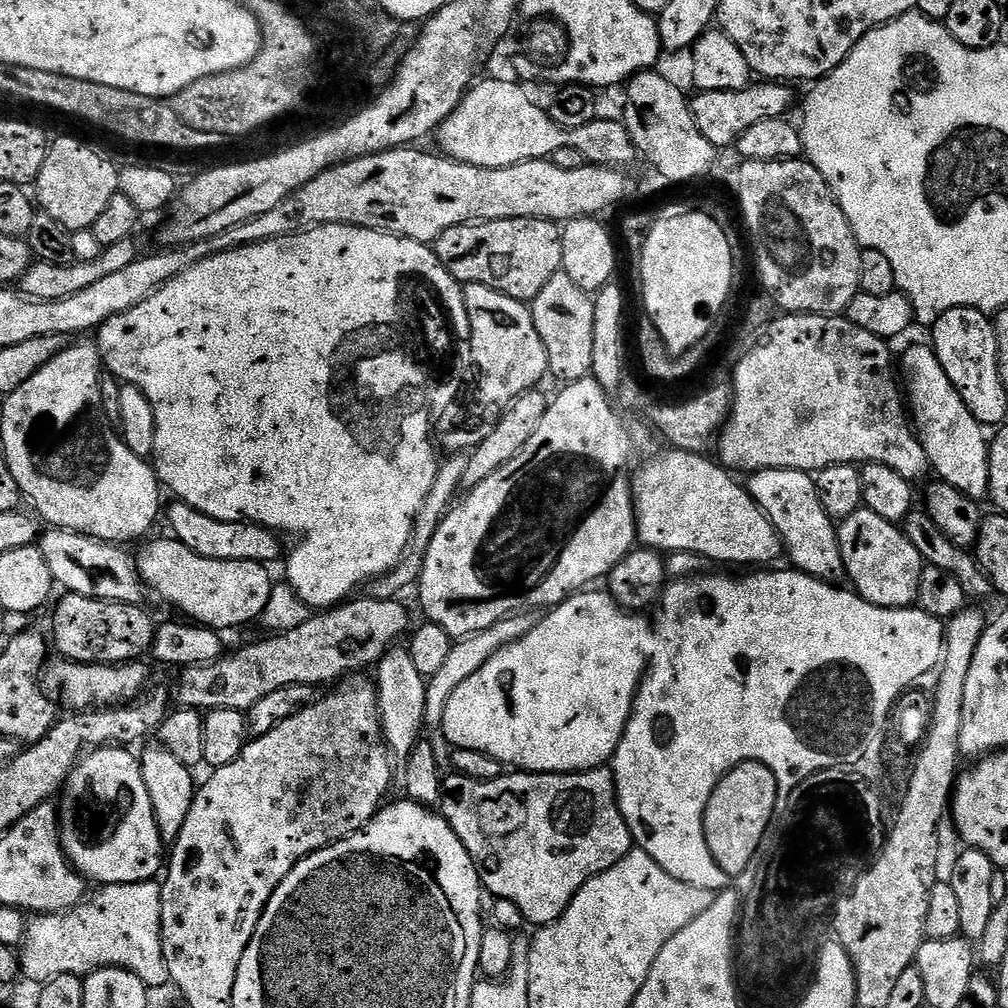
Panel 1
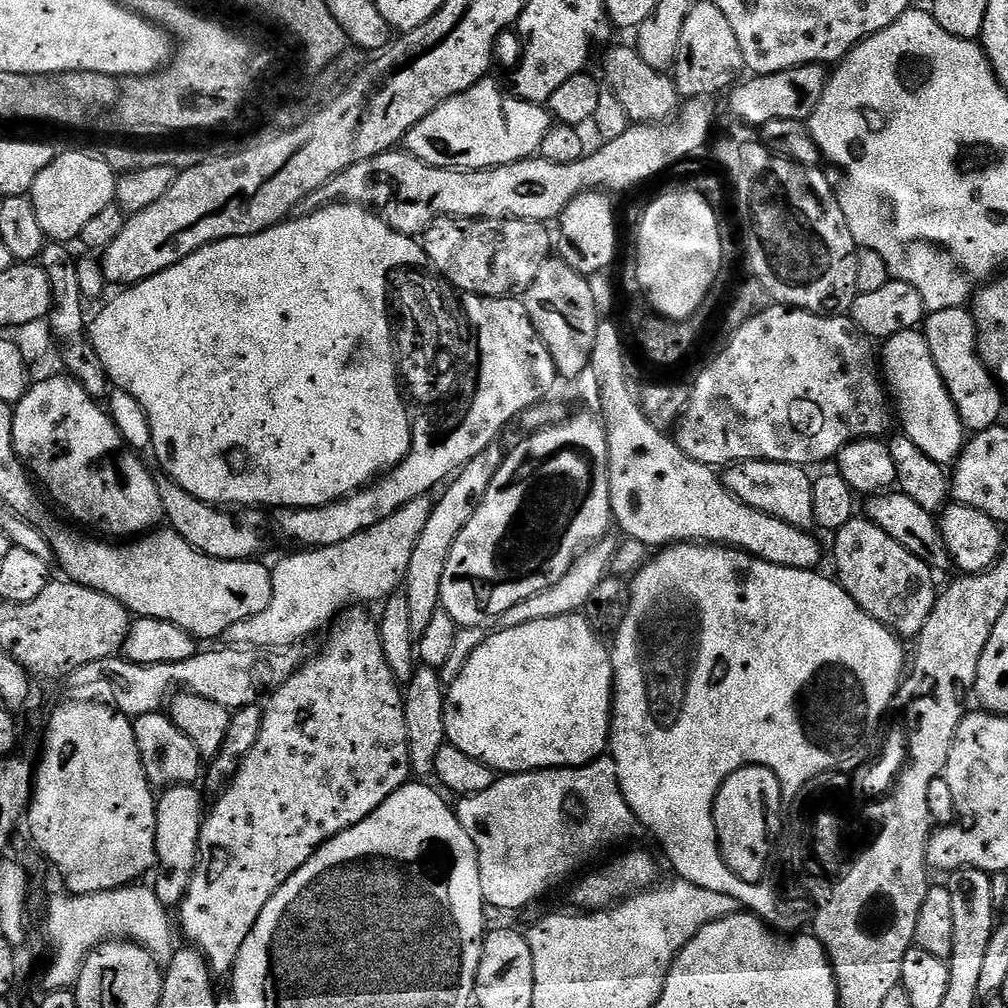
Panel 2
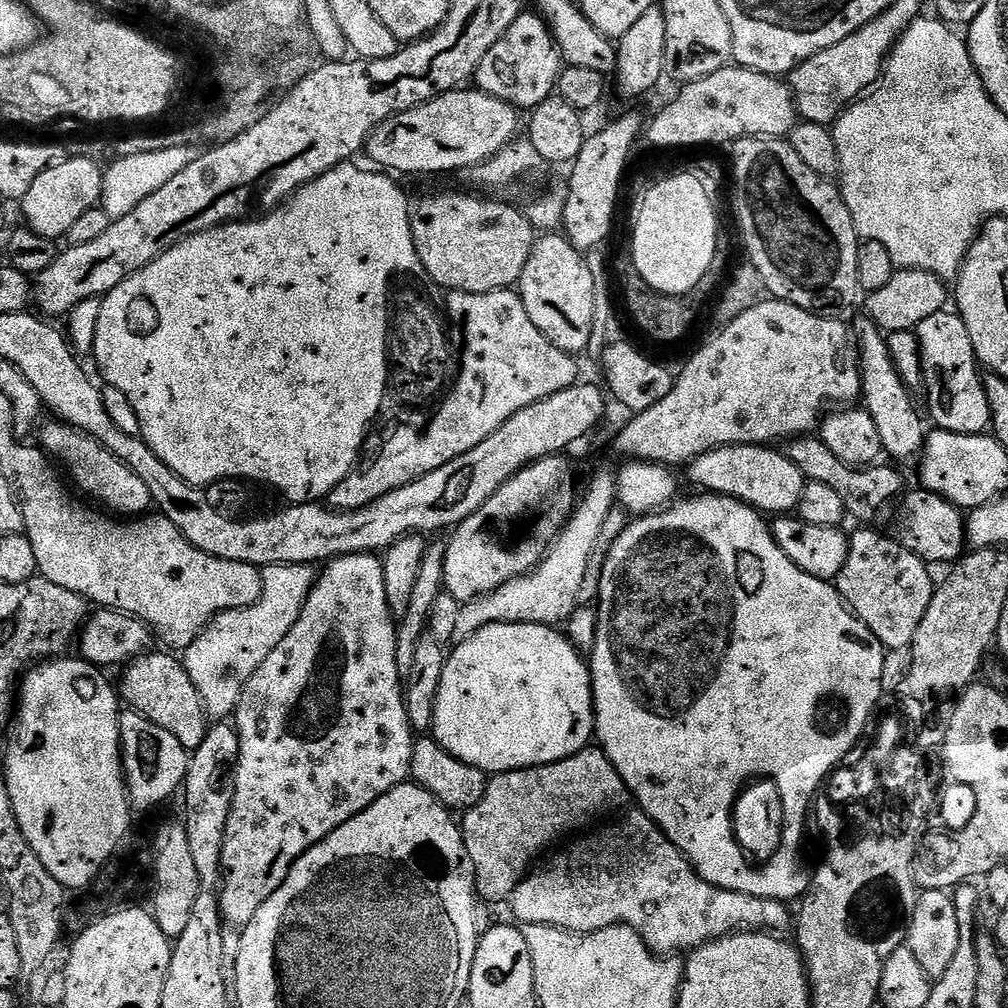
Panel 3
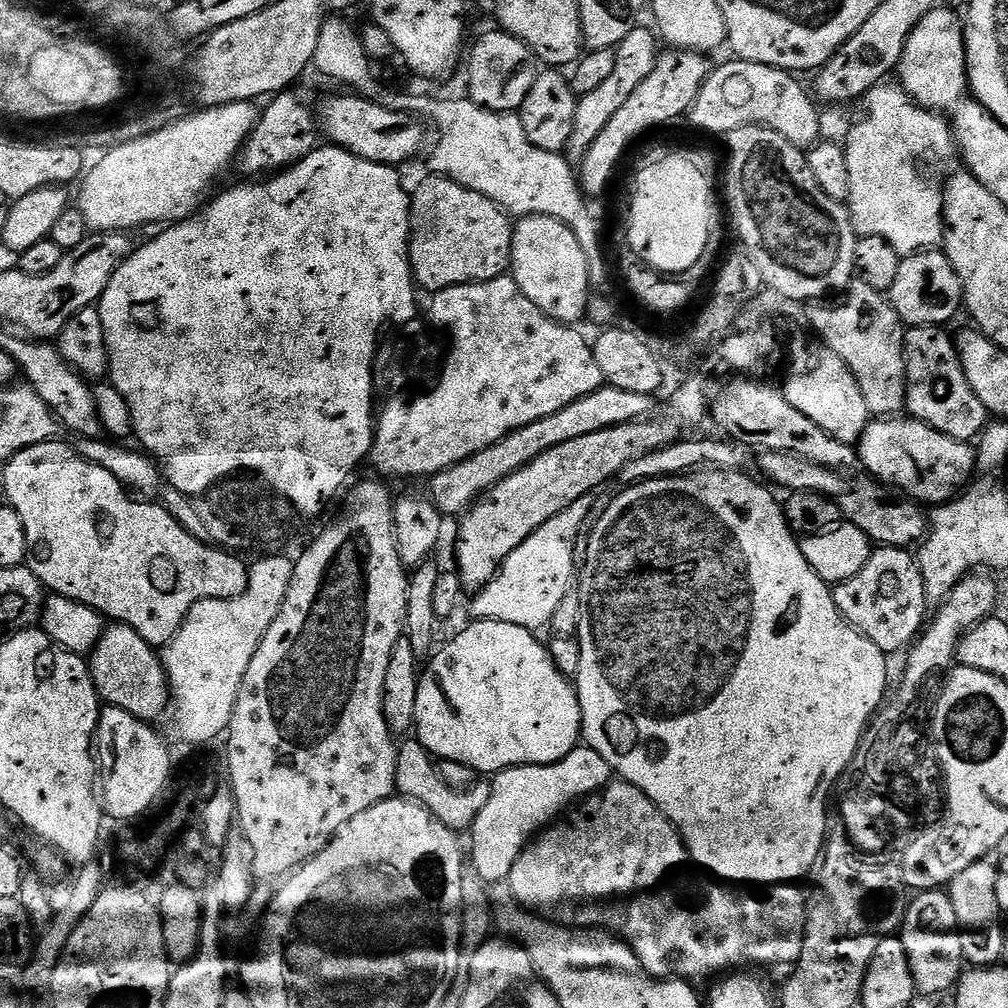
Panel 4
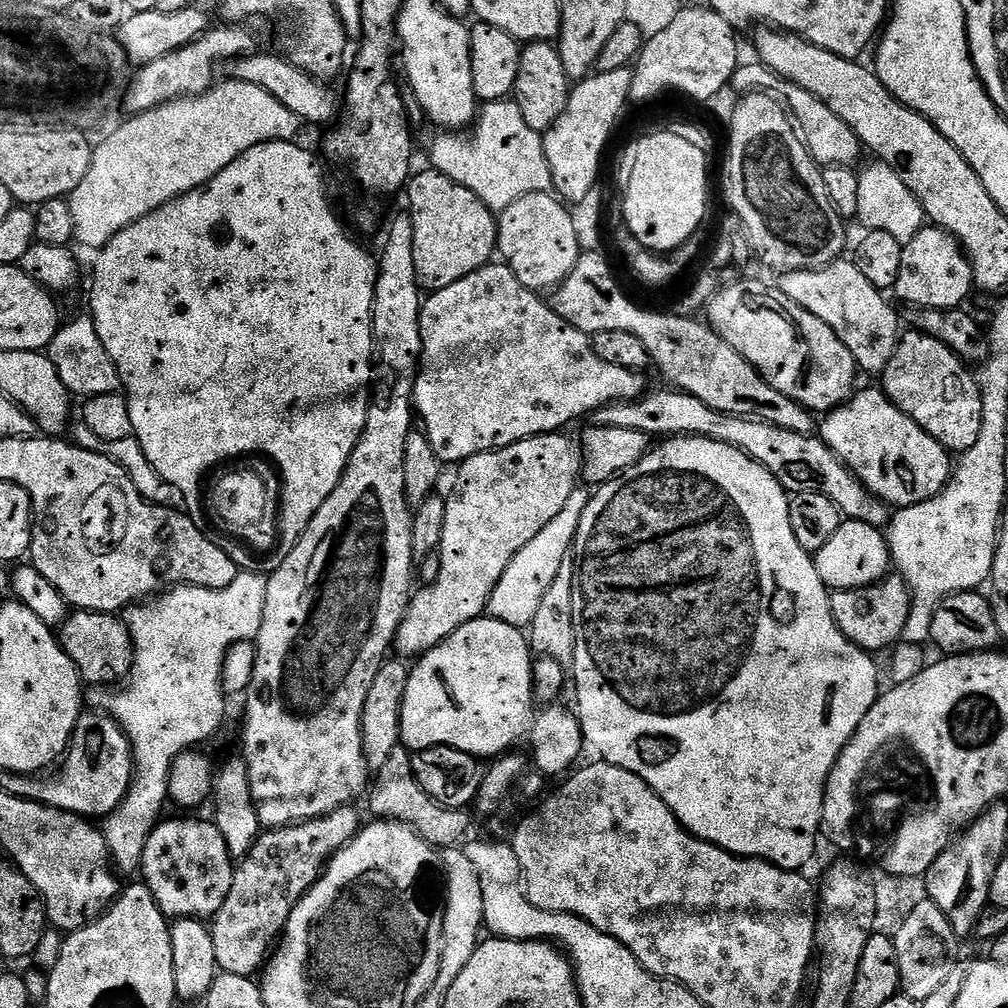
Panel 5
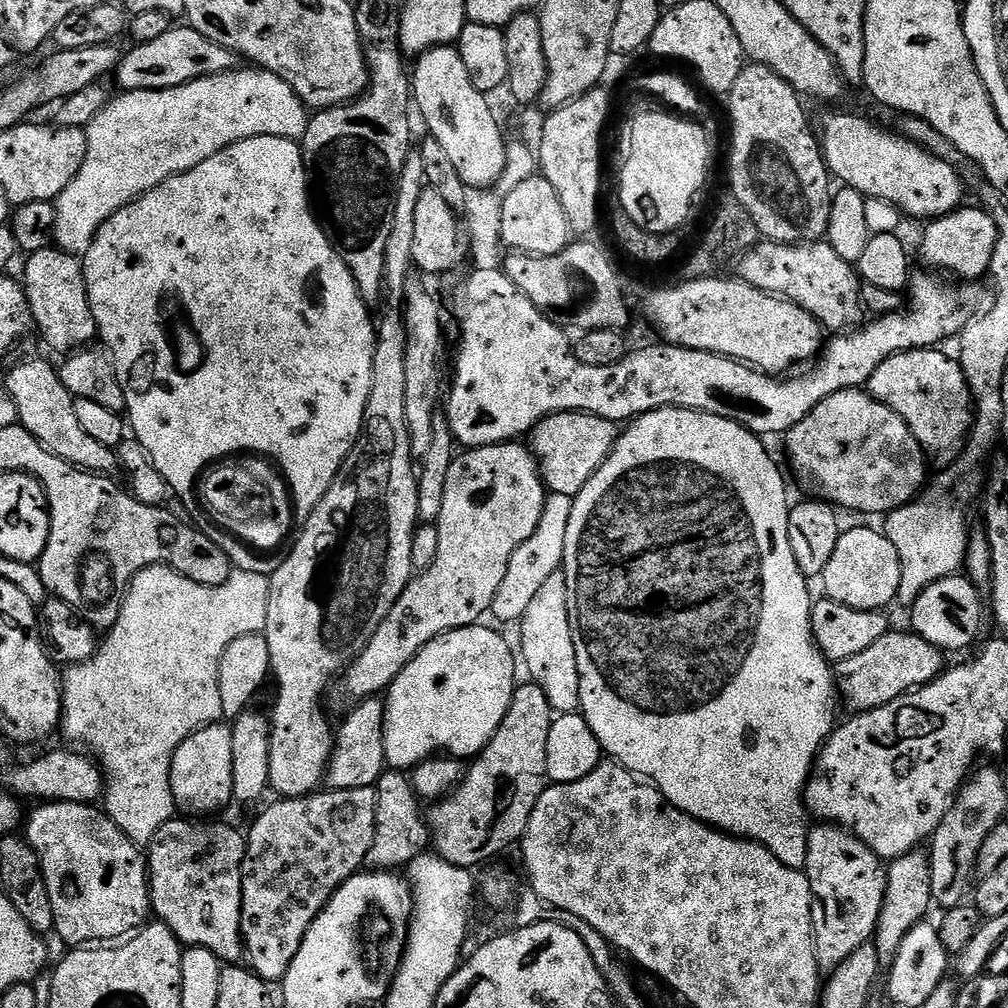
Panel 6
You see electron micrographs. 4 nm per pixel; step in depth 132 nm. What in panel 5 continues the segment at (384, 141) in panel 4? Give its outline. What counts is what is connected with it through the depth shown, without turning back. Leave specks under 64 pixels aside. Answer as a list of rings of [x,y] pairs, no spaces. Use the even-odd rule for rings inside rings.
[[[257,50],[247,56],[239,56],[237,60],[231,61],[227,65],[227,74],[233,80],[241,80],[250,86],[258,86],[262,90],[266,90],[266,94],[270,94],[274,98],[278,98],[278,102],[282,102],[291,113],[297,116],[297,119],[305,123],[312,122],[314,124],[331,123],[338,112],[338,98],[333,92],[323,84],[323,81],[316,79],[300,68],[289,63],[283,55],[275,56],[272,52],[263,52]]]

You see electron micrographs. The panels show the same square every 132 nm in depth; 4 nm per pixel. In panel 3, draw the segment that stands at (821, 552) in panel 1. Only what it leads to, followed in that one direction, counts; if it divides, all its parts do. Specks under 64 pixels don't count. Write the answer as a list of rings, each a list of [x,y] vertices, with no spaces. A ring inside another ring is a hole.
[[[731,444],[722,446],[714,450],[706,450],[698,458],[694,458],[686,466],[688,480],[692,484],[697,484],[697,489],[703,490],[708,494],[717,496],[729,496],[735,500],[741,500],[742,503],[750,505],[761,514],[776,512],[772,514],[792,514],[800,507],[802,490],[806,483],[802,470],[790,462],[790,458],[783,451],[775,452],[777,449],[763,444]]]

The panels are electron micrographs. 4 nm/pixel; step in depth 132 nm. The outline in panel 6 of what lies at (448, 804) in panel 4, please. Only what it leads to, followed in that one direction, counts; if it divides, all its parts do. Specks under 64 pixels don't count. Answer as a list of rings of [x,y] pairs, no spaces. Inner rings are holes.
[[[385,770],[374,787],[376,790],[376,833],[374,834],[374,846],[370,846],[366,864],[372,870],[400,870],[414,858],[423,856],[429,851],[430,829],[428,822],[422,815],[422,808],[420,812],[422,804],[412,787],[411,779],[403,771]]]

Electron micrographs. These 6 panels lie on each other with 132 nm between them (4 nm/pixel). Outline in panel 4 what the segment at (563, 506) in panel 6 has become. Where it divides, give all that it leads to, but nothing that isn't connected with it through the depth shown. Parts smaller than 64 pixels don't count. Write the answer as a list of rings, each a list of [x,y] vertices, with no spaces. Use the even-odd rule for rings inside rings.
[[[587,495],[578,498],[578,502],[570,502],[562,514],[554,514],[550,522],[538,526],[538,530],[534,530],[518,550],[505,558],[492,581],[471,597],[473,621],[510,622],[510,626],[533,630],[547,629],[551,625],[554,610],[558,610],[562,598],[566,598],[566,590],[573,587],[578,572],[578,545],[593,515],[592,499]]]

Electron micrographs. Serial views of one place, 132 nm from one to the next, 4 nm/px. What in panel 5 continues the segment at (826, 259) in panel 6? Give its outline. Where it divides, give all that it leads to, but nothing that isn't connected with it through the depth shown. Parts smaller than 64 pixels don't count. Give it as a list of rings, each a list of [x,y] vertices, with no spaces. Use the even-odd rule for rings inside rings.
[[[851,259],[835,260],[825,268],[782,272],[778,279],[779,290],[786,294],[786,298],[798,302],[800,308],[810,310],[814,318],[822,318],[822,322],[826,322],[826,326],[838,334],[846,350],[850,350],[855,358],[856,367],[861,373],[883,373],[900,343],[902,316],[892,309],[891,302],[884,297],[887,295],[871,284]]]

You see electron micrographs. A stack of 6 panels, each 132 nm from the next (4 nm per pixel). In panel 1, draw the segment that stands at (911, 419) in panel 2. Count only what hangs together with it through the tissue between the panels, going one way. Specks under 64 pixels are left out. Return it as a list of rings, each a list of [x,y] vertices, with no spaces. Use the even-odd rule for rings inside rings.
[[[931,345],[910,347],[902,356],[900,372],[914,430],[926,450],[933,473],[938,473],[937,477],[943,483],[975,501],[985,499],[989,488],[988,436],[984,434],[983,425],[966,409],[961,395],[954,390]]]

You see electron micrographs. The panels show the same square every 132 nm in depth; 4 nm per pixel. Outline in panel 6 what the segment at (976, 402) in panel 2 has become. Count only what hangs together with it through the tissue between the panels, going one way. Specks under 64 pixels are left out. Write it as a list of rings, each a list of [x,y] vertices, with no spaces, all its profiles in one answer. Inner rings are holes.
[[[919,348],[894,354],[874,370],[868,379],[866,391],[882,402],[905,422],[914,438],[920,443],[927,463],[933,469],[950,467],[968,442],[974,419],[972,391],[959,363],[936,348]]]

